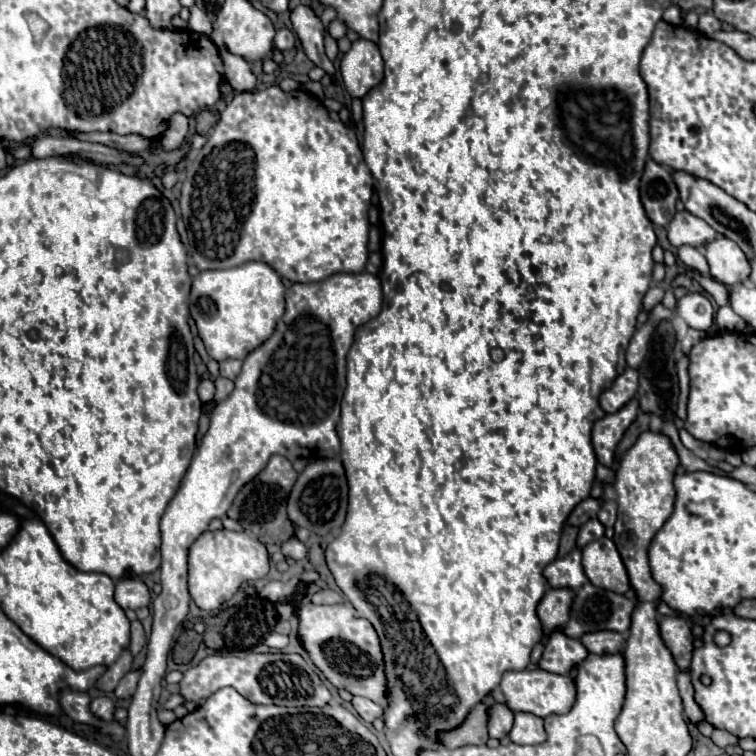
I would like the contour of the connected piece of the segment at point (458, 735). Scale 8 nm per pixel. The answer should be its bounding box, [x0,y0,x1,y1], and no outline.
[438,704,488,748]

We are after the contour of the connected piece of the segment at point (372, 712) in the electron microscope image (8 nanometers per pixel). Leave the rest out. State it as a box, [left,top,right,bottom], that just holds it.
[352,696,384,722]

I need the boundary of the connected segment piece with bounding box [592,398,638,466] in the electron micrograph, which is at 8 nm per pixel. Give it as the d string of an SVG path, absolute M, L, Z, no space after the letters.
M632 398L618 414L606 414L602 420L598 420L592 428L592 446L596 452L596 458L604 466L614 466L614 450L618 442L622 440L626 428L636 420L638 414L638 400Z

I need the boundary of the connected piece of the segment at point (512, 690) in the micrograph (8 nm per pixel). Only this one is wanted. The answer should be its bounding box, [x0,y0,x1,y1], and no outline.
[500,668,576,718]

